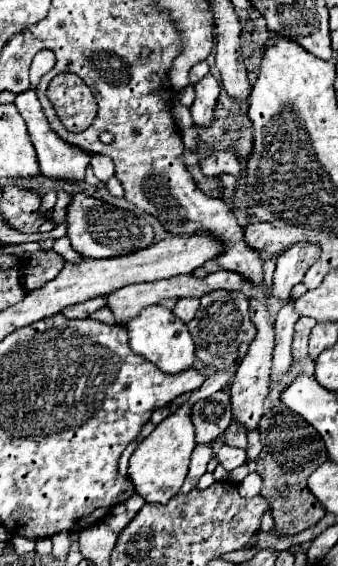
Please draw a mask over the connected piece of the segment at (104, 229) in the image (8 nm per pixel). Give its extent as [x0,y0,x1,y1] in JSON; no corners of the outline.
[65,193,153,259]

